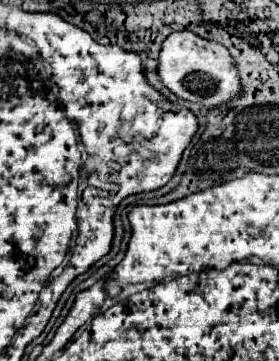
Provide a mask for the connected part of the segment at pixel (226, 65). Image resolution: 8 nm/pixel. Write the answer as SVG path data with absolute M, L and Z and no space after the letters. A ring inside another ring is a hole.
M191 31L171 33L163 41L157 75L171 93L175 93L181 99L205 105L207 109L227 103L233 95L239 93L239 87L241 87L229 51L223 45L207 41Z

